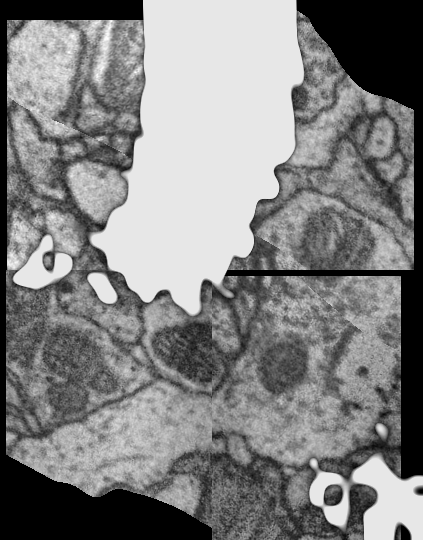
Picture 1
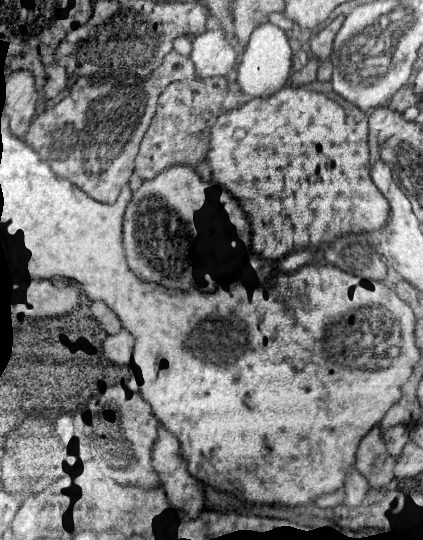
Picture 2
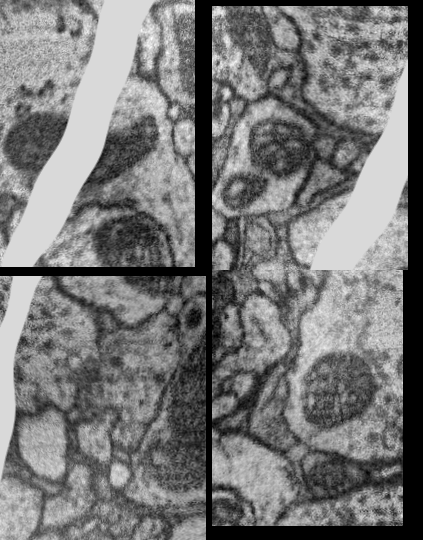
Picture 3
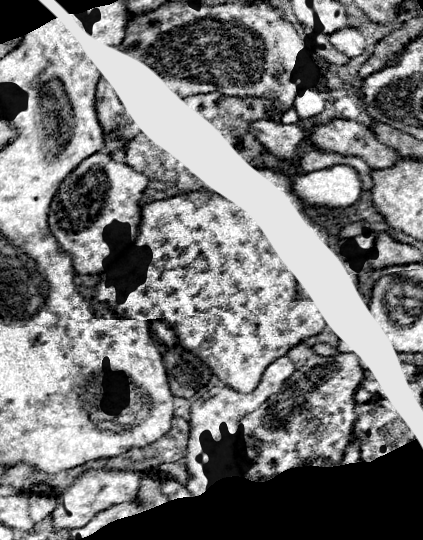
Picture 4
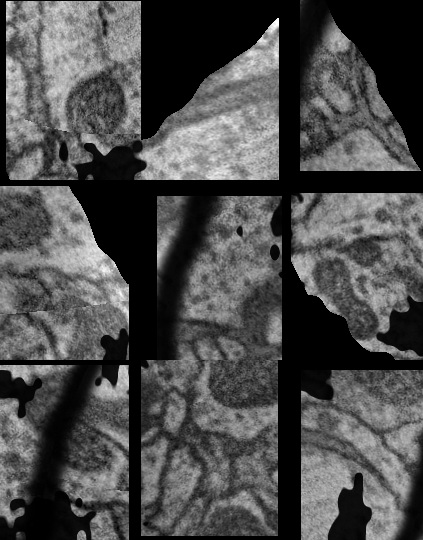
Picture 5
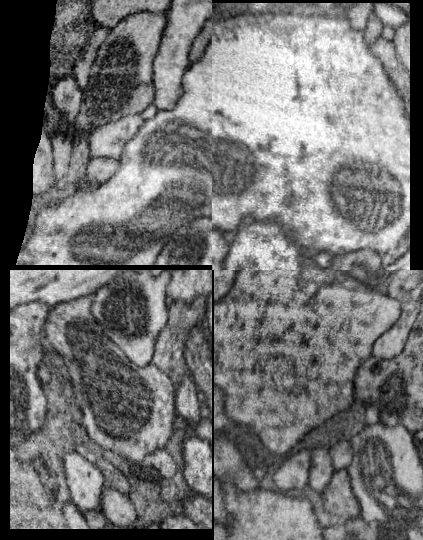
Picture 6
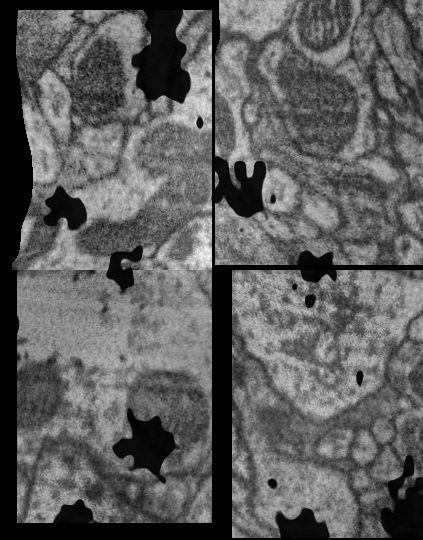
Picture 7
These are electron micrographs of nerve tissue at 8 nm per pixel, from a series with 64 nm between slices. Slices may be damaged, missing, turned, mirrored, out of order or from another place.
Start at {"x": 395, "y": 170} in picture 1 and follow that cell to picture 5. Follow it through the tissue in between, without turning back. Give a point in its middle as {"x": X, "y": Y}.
{"x": 21, "y": 130}

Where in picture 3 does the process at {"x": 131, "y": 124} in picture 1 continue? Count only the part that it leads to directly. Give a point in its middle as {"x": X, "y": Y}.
{"x": 324, "y": 146}

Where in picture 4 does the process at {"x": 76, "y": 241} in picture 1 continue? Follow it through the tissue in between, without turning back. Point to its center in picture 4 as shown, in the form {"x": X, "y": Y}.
{"x": 283, "y": 140}

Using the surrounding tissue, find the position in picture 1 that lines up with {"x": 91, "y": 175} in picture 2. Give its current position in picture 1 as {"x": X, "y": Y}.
{"x": 110, "y": 384}

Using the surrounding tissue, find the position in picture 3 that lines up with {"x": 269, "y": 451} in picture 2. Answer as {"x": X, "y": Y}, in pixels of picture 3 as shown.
{"x": 5, "y": 27}

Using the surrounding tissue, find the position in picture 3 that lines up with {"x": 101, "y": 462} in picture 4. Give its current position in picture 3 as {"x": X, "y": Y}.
{"x": 288, "y": 352}

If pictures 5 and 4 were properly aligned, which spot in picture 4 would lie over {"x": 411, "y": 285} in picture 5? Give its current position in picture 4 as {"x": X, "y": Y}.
{"x": 279, "y": 418}

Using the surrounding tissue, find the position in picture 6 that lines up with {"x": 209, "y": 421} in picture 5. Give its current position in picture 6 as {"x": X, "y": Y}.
{"x": 167, "y": 434}

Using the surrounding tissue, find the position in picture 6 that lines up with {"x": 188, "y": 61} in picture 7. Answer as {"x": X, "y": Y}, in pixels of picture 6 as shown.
{"x": 199, "y": 64}

